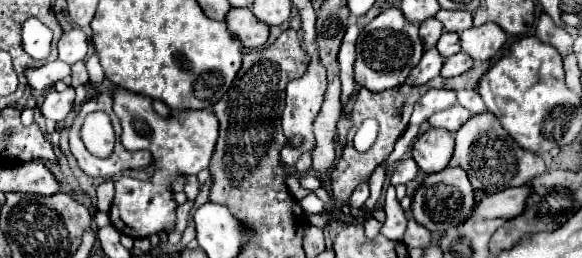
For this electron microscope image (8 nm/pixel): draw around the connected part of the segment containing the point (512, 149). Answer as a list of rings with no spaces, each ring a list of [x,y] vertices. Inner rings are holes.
[[[491,112],[471,116],[469,122],[465,122],[465,126],[461,126],[461,130],[455,132],[455,152],[449,166],[463,168],[469,174],[471,186],[483,194],[495,194],[505,188],[523,186],[545,170],[543,160],[537,154],[523,150],[503,130],[499,120]]]

